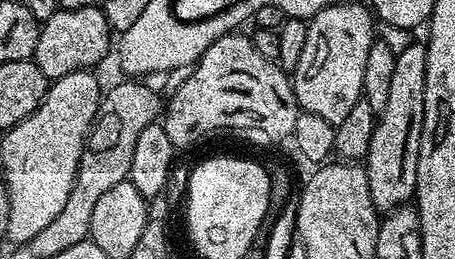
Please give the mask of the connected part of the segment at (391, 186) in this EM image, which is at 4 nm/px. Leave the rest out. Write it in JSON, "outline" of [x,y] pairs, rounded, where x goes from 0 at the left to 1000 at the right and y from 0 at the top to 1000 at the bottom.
{"outline":[[[905,166],[890,181],[890,197],[868,208],[855,386],[846,394],[846,429],[831,440],[820,537],[811,537],[811,583],[802,610],[811,753],[820,768],[820,799],[842,830],[897,788],[912,753],[916,598],[925,583],[925,506],[934,459],[936,270],[936,170]]]}

